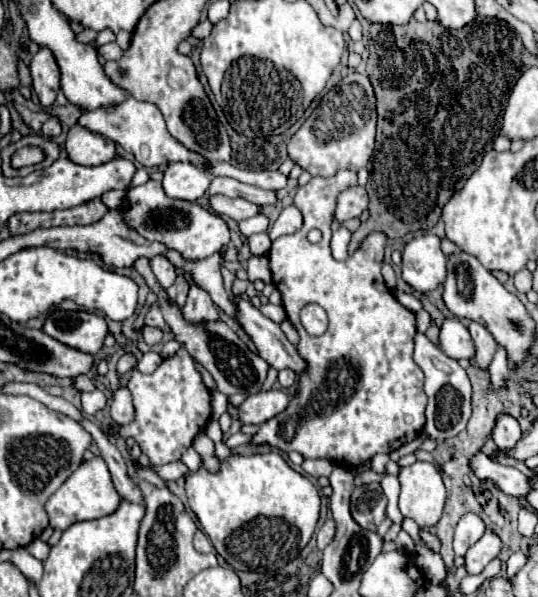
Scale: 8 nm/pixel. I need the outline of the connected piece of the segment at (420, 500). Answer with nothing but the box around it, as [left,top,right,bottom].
[399,462,445,528]

